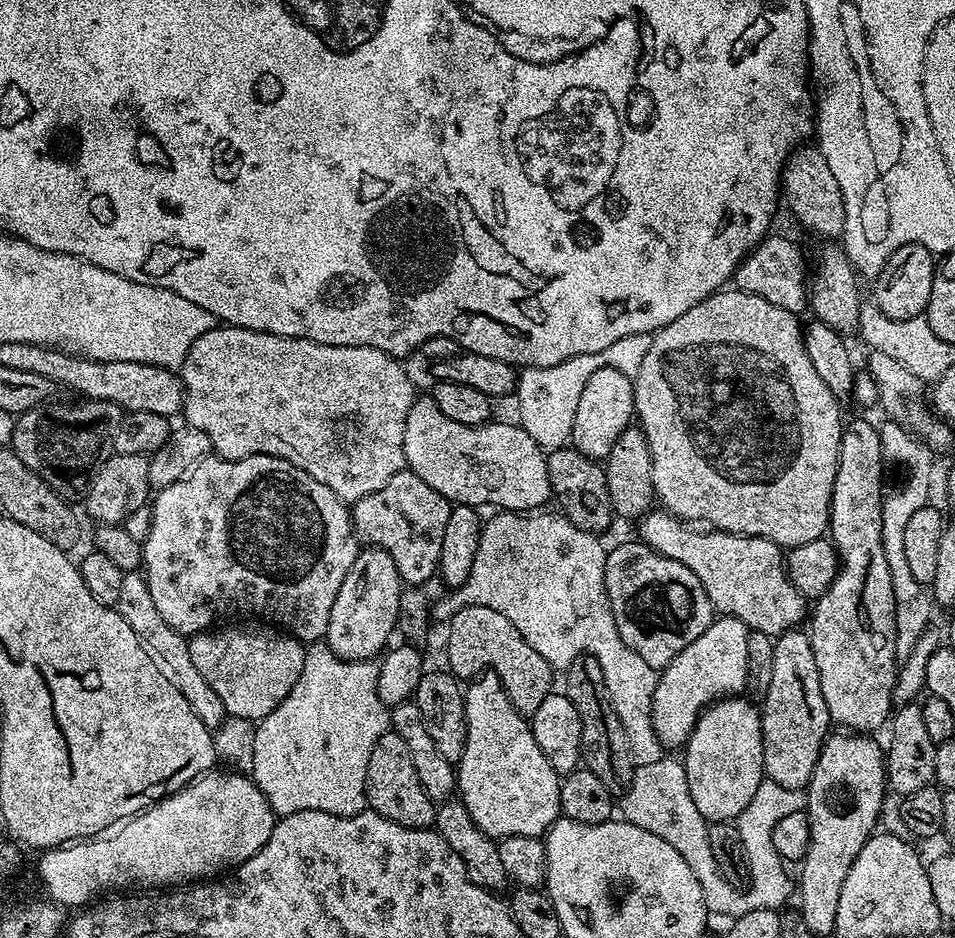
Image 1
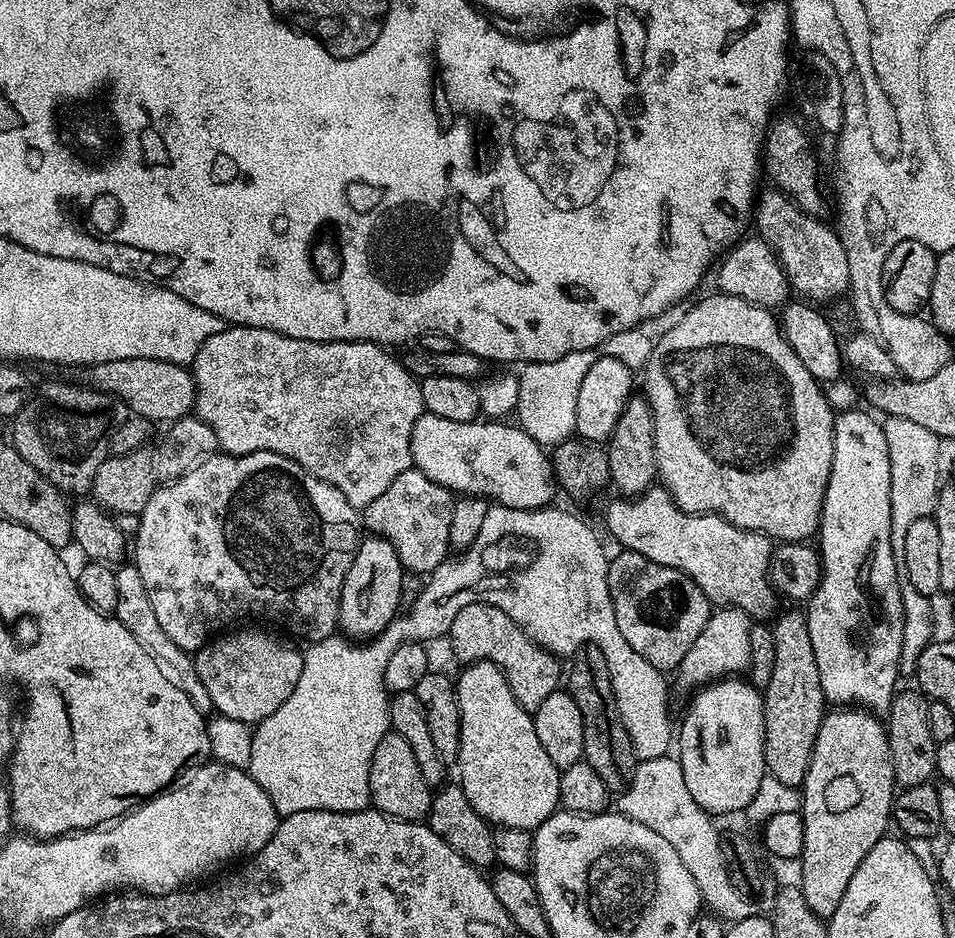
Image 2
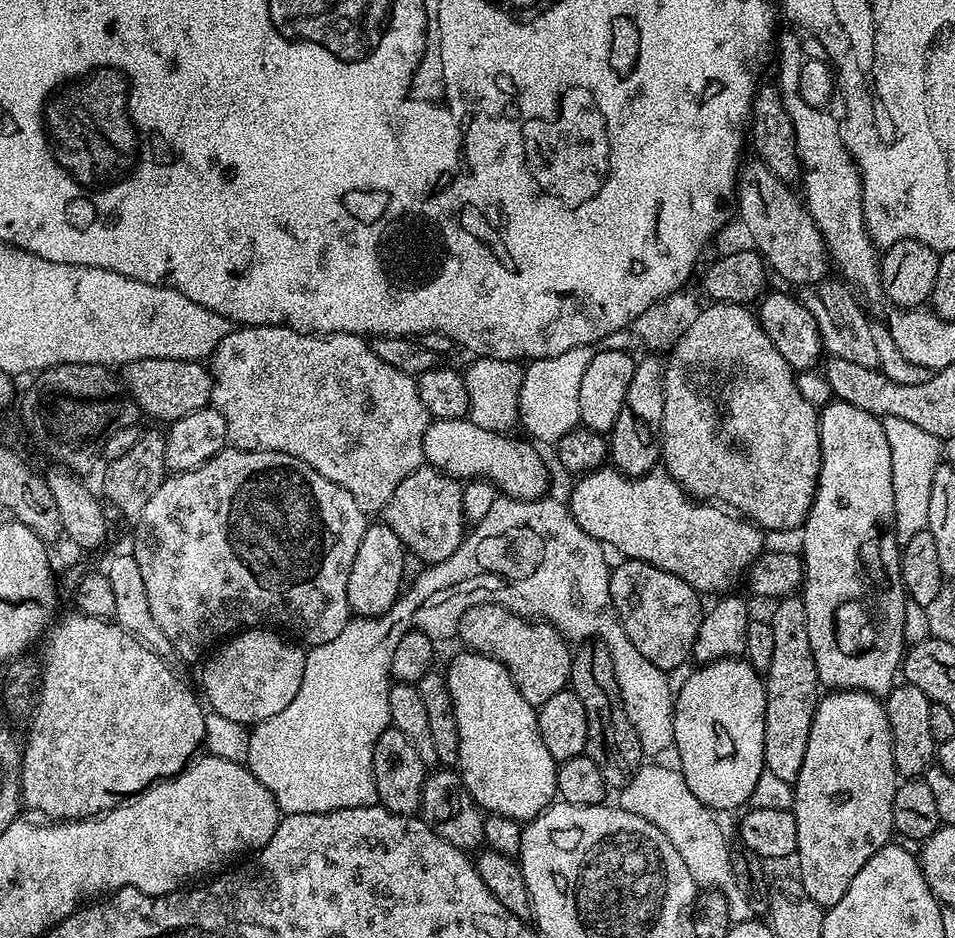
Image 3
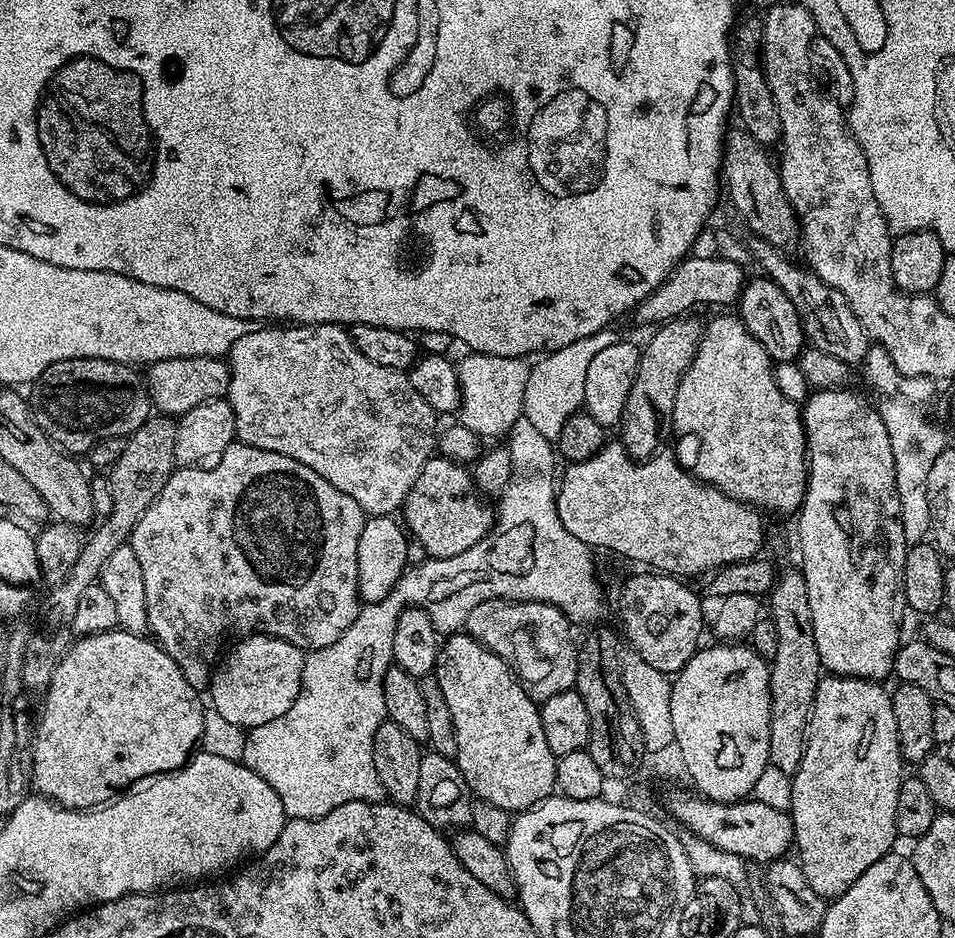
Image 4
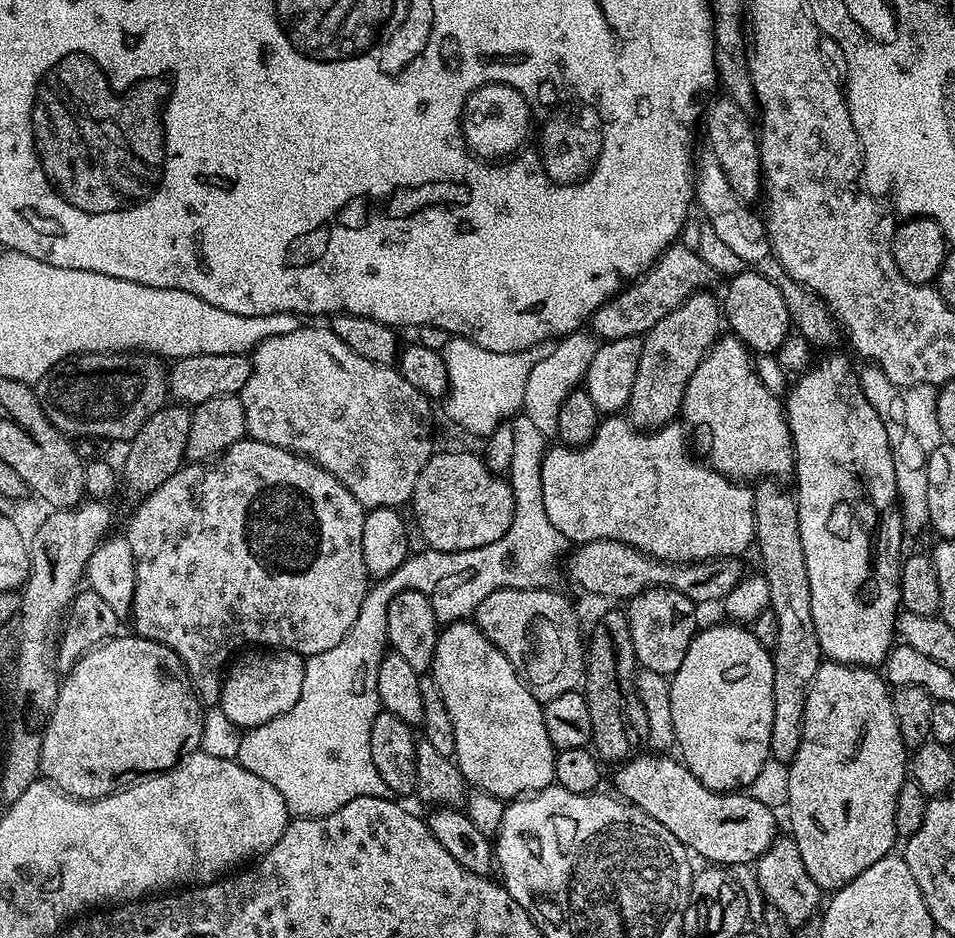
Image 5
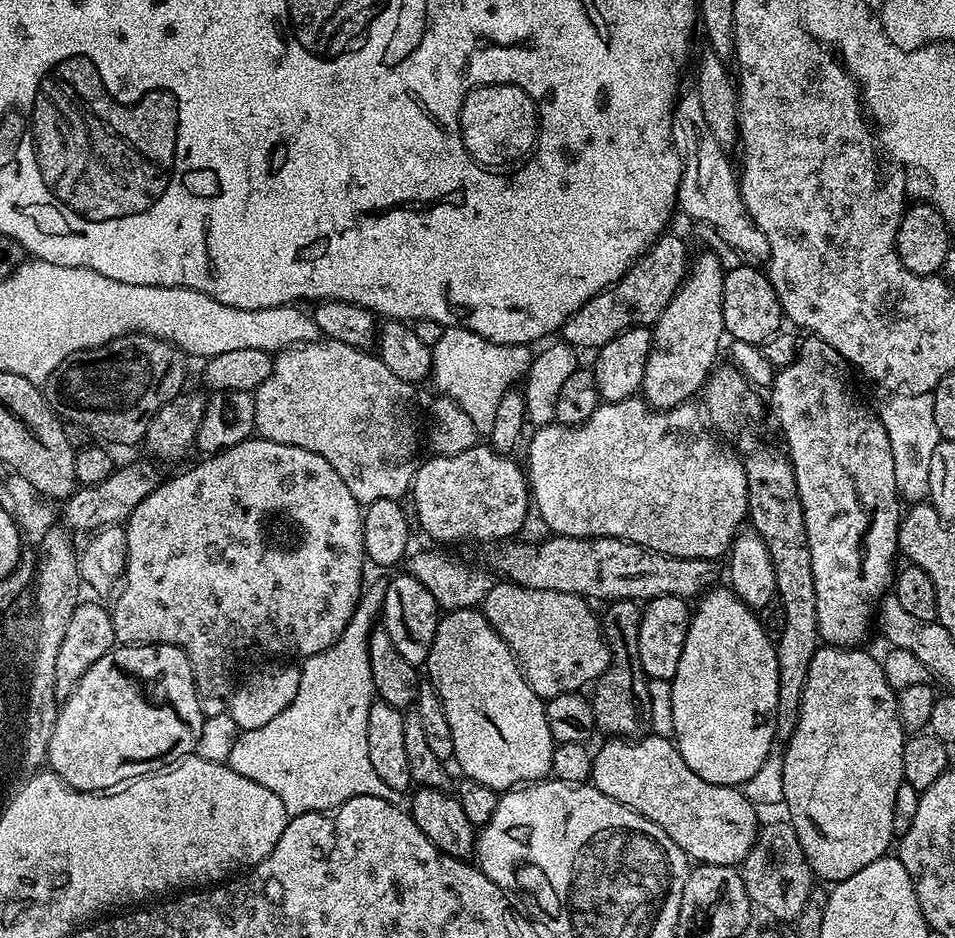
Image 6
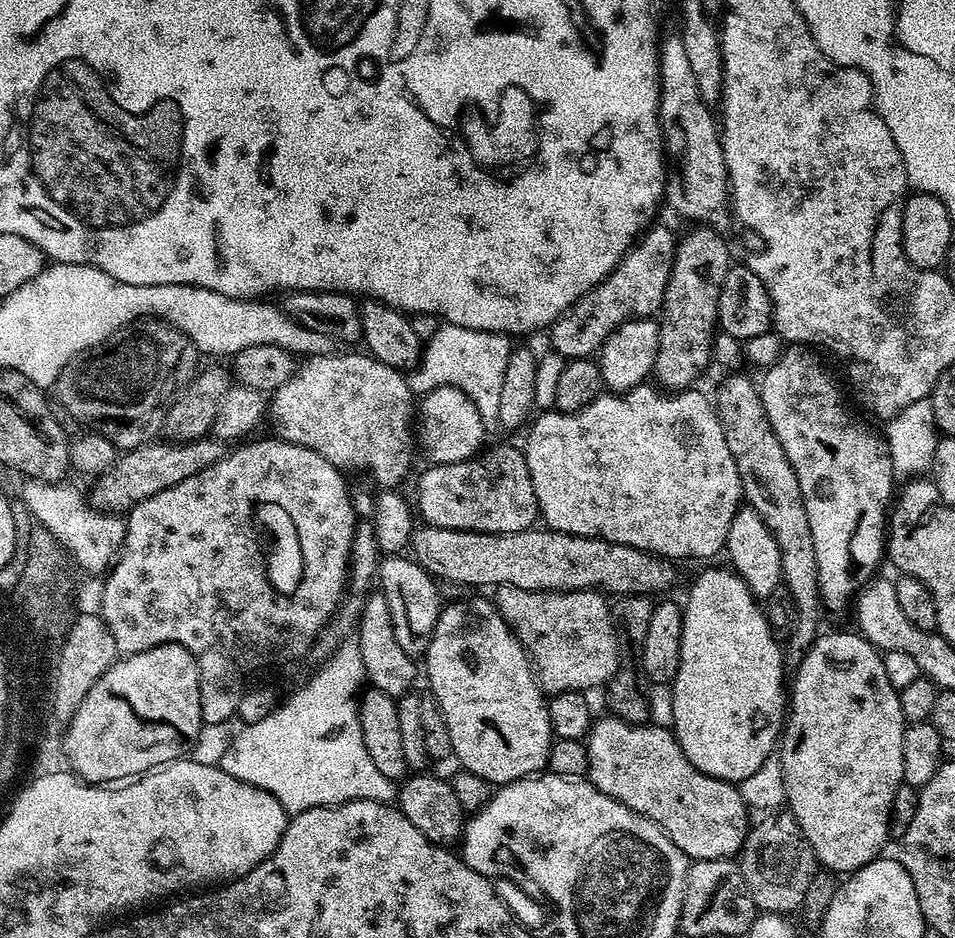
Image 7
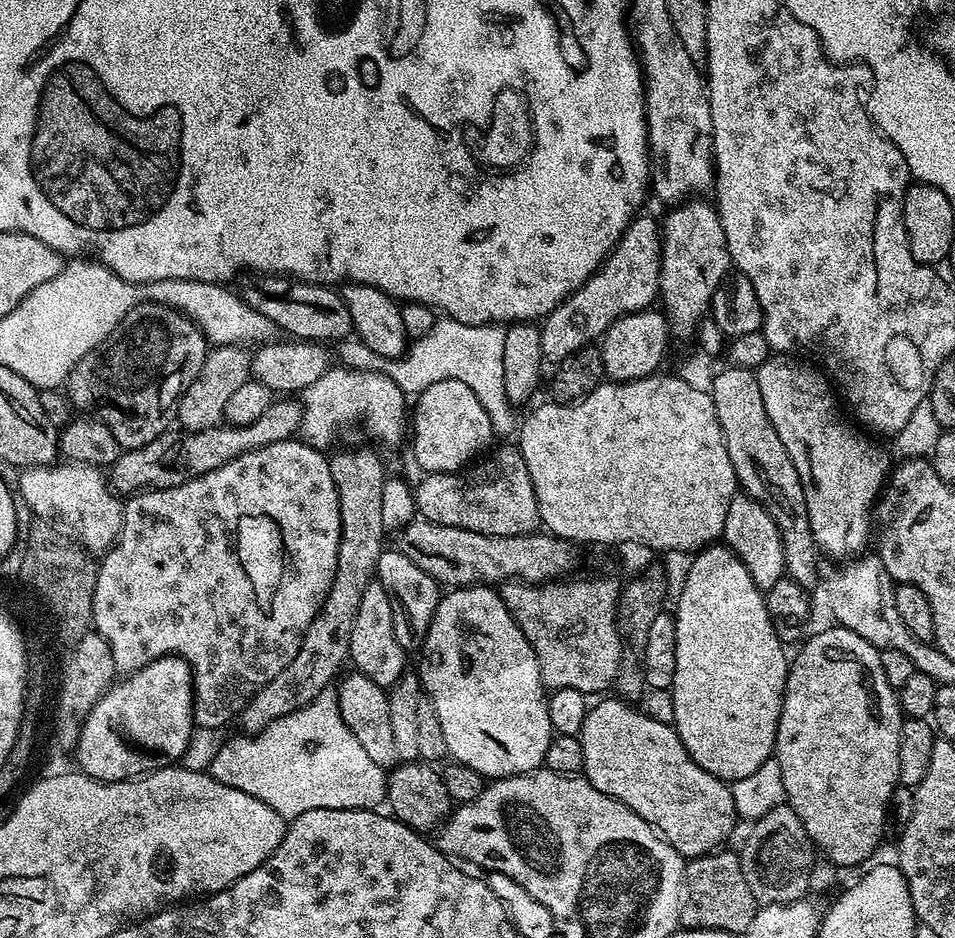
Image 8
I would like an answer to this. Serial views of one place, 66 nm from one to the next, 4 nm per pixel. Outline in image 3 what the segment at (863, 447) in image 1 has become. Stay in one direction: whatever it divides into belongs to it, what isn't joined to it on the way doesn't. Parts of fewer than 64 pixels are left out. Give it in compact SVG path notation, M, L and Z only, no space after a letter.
M833 399L824 407L819 409L820 413L820 474L816 483L816 497L810 506L810 514L804 520L802 535L804 535L804 552L802 551L802 559L804 561L804 582L802 585L802 595L804 597L804 605L806 606L806 630L810 633L810 650L814 650L814 666L818 670L818 678L821 685L828 690L855 690L857 692L870 692L873 696L881 698L887 697L888 693L896 687L898 683L898 669L901 667L906 645L904 642L904 605L906 603L906 593L904 583L902 582L902 574L900 573L900 549L902 545L896 537L896 511L894 510L894 478L892 477L892 468L888 465L886 457L890 454L890 442L888 441L889 429L883 428L881 417L870 414L866 410L862 410L858 406L850 406L844 400Z

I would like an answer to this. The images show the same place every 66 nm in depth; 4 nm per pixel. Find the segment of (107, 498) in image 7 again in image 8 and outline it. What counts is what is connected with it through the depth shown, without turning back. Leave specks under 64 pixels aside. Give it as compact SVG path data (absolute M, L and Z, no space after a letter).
M276 398L262 413L262 418L257 418L255 422L241 428L237 424L221 422L213 428L197 432L187 430L163 432L161 436L154 438L154 442L146 442L146 446L121 451L120 457L110 466L110 483L120 494L182 486L210 470L226 466L226 462L234 462L234 458L250 450L258 450L262 446L274 446L274 442L293 439L300 431L303 409L299 399Z

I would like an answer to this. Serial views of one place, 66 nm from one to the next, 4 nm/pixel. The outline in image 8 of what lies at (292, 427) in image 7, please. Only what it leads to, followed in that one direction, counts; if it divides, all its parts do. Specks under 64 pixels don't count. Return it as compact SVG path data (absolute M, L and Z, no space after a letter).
M330 366L322 378L310 382L310 386L299 393L298 399L304 407L299 435L311 448L331 449L331 444L339 438L340 432L355 424L360 424L370 439L377 440L372 441L377 445L385 444L388 448L396 448L403 440L405 443L410 428L410 404L405 392L383 372L363 372L358 368Z

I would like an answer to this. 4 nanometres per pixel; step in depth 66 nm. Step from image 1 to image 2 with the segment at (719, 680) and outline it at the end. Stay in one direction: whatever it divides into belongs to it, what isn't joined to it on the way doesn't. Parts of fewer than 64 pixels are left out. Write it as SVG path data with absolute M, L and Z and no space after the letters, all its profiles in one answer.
M717 607L708 617L702 634L694 638L694 646L686 650L686 658L682 658L678 669L681 682L696 690L721 678L732 678L743 673L750 662L750 630L753 623L753 617L740 608Z

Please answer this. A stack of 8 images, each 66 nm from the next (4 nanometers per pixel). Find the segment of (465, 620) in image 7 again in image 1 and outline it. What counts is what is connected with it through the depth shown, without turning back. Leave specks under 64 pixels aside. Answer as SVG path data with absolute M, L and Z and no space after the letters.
M482 672L464 688L466 706L466 750L456 769L458 798L470 810L470 818L486 835L499 838L526 834L543 837L552 824L561 819L560 781L561 776L546 762L546 754L538 750L534 742L532 725L521 716L510 702L502 682L492 672Z

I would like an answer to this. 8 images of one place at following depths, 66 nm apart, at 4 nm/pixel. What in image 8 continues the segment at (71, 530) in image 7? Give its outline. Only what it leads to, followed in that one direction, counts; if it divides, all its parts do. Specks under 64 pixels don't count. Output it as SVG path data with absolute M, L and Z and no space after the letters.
M57 462L46 468L23 469L19 476L19 499L25 505L35 505L37 511L52 510L56 514L70 517L69 524L74 524L76 531L81 531L91 549L102 548L107 552L120 537L124 504L114 491L109 477L101 469L89 464Z

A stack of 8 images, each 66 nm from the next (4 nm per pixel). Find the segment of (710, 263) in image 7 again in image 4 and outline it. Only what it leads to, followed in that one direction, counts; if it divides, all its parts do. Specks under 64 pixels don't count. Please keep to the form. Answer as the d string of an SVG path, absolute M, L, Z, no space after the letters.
M677 318L659 325L648 345L643 345L638 370L634 374L634 386L630 386L630 398L626 398L618 425L619 443L634 460L647 460L649 456L657 455L660 435L664 427L669 427L680 379L690 366L702 335L701 321L688 319L692 318Z

